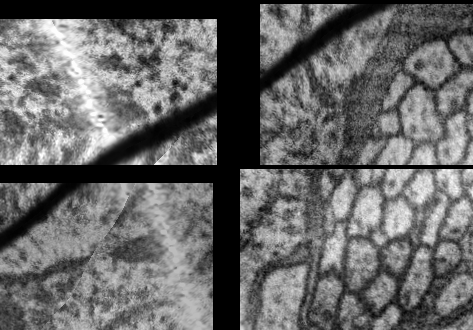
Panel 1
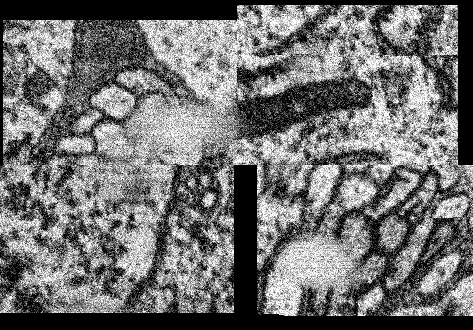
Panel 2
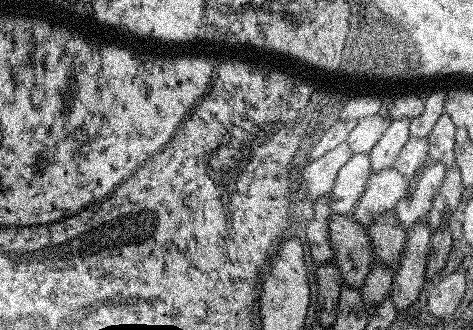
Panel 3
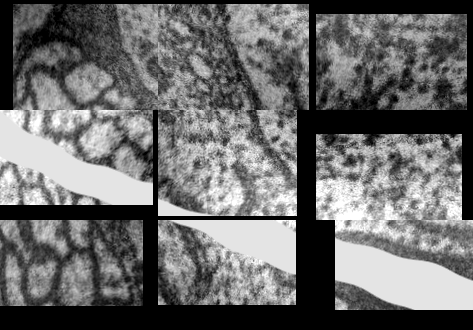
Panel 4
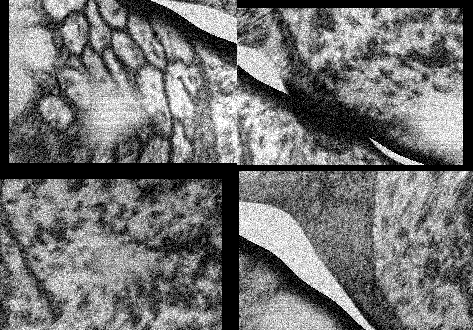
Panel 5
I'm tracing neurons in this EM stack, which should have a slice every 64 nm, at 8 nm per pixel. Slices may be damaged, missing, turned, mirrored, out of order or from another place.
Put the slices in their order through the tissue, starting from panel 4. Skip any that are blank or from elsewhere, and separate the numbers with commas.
4, 2, 3, 1, 5

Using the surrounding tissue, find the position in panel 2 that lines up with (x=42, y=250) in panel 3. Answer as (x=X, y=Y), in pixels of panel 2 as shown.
(x=255, y=110)

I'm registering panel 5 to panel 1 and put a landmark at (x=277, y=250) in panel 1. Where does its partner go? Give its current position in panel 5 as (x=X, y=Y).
(x=231, y=154)

